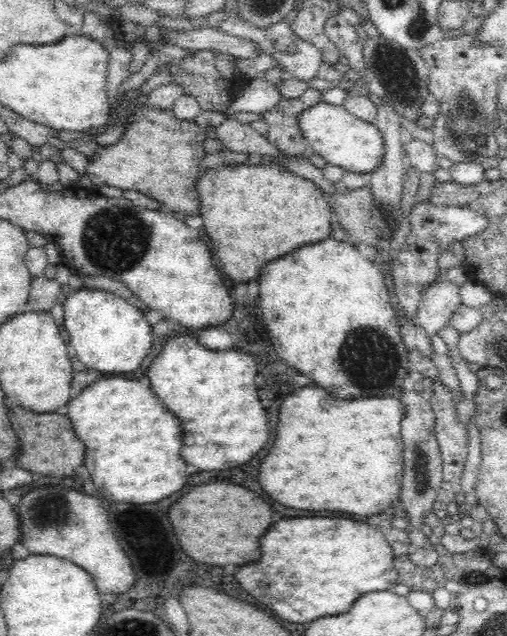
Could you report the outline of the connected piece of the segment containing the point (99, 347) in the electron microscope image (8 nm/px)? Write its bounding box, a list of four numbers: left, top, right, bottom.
[63,287,154,373]

